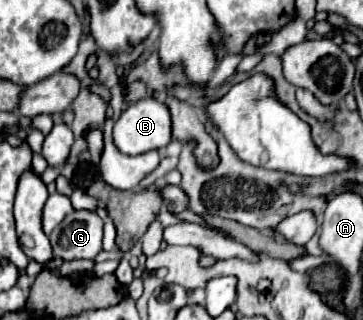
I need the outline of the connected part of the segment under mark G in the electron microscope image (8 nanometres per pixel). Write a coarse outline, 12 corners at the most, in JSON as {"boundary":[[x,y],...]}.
{"boundary":[[71,211],[49,235],[59,259],[95,259],[103,219]]}

